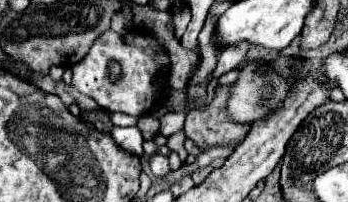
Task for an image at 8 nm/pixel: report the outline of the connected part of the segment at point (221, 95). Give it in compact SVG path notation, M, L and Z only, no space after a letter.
M232 84L218 86L206 108L194 108L186 114L184 132L200 152L208 152L214 146L238 146L250 130L250 126L240 126L228 118L230 88Z

